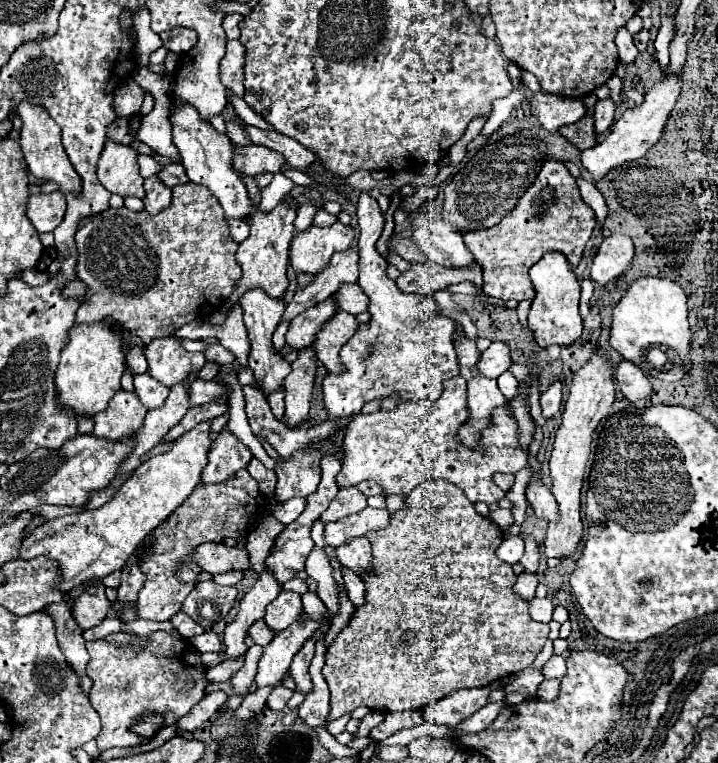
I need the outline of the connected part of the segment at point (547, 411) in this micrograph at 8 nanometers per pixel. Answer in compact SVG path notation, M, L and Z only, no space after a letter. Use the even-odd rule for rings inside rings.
M558 380L558 382L550 384L550 388L546 392L540 394L542 416L544 418L552 418L560 410L560 402L562 402L562 382Z

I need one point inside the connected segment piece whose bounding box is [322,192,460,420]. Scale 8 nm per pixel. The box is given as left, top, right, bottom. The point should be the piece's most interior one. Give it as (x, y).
(406, 350)

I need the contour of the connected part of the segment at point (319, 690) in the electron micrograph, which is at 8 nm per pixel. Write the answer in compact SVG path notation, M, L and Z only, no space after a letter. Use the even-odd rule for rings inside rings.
M326 632L322 634L322 638L316 642L316 654L312 658L310 664L310 676L312 676L312 690L308 692L306 700L298 706L298 716L300 720L304 720L308 726L316 728L322 726L326 716L328 716L328 700L330 700L330 692L328 692L328 684L322 676L322 666L324 666L324 654L326 654L326 644L324 644Z

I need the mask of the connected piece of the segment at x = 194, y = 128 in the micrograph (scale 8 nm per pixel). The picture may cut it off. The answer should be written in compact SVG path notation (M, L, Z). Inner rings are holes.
M184 106L182 110L178 110L178 114L174 114L174 144L180 150L182 156L182 166L190 178L190 182L194 184L202 184L206 186L212 196L220 202L222 210L224 210L224 218L228 222L230 228L230 238L234 242L242 242L244 238L248 238L248 214L250 214L250 198L248 198L248 190L242 182L242 178L238 174L234 174L234 168L230 168L230 158L232 158L232 142L224 136L218 134L212 124L206 126L206 122L202 122L198 118L198 112L192 110L192 106Z

